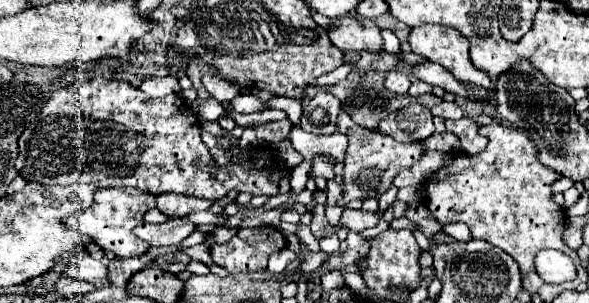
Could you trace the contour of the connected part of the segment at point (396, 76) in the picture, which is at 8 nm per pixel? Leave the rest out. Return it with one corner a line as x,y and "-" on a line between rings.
389,71
387,77
385,77
385,87
393,93
407,93
409,85
411,85
409,77
401,71

